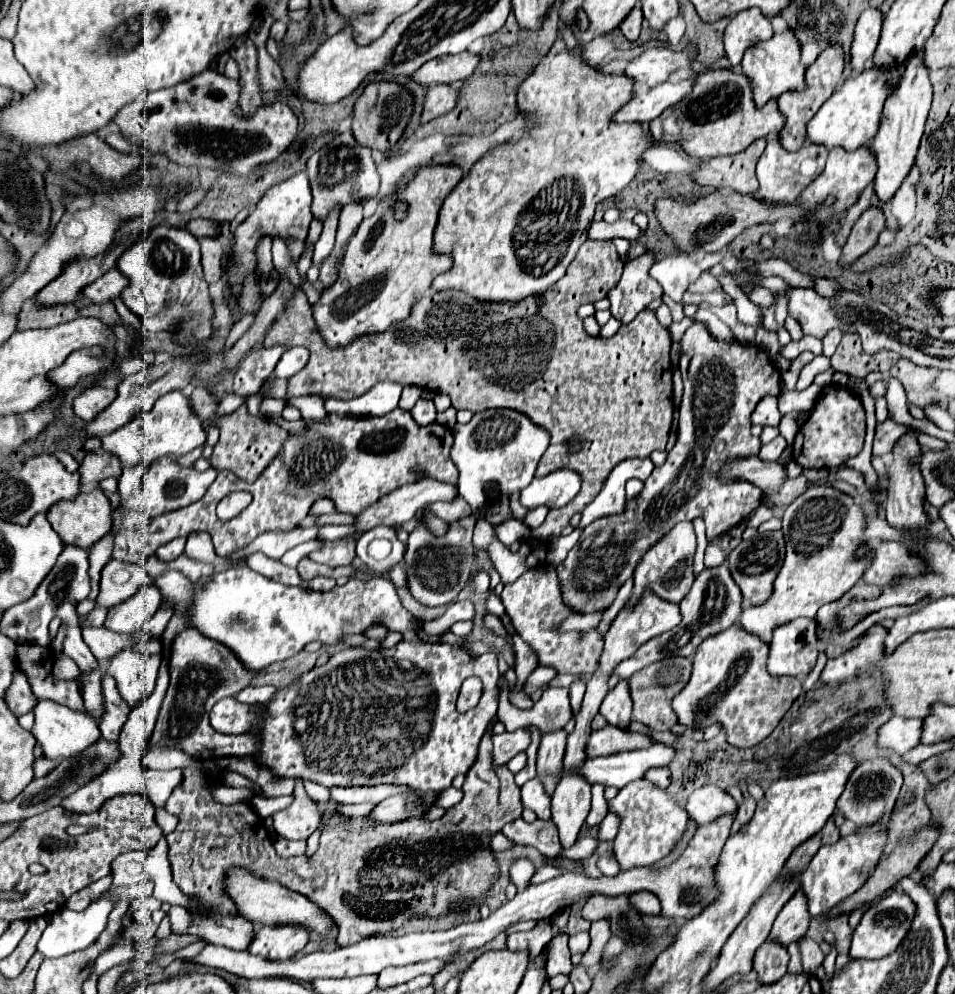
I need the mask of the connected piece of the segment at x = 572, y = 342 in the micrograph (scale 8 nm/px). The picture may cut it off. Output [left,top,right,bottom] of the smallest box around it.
[264,239,674,541]

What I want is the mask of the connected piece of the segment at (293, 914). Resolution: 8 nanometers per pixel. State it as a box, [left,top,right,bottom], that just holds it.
[224,867,334,935]

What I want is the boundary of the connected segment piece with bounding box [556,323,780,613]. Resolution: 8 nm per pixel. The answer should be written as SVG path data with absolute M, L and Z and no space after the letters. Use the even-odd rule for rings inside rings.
M690 325L680 341L680 373L684 381L684 395L680 405L680 423L678 423L678 441L676 447L668 453L668 459L662 467L654 469L652 475L644 481L644 489L638 497L626 501L626 509L620 515L610 515L602 521L596 521L600 535L594 543L582 551L580 543L568 553L568 557L556 565L558 579L562 583L562 599L566 599L568 607L574 607L574 613L594 613L604 611L612 605L618 589L624 585L628 577L632 577L636 565L642 561L642 555L658 541L658 537L666 535L680 521L704 519L706 523L706 539L708 543L718 537L718 533L726 533L730 527L740 525L754 509L764 505L764 493L746 481L724 481L720 475L720 467L728 459L758 455L760 439L750 433L750 415L760 399L772 395L780 395L780 373L772 365L770 357L758 345L742 345L738 341L718 341L714 339L704 325ZM724 441L724 451L716 453L716 445Z

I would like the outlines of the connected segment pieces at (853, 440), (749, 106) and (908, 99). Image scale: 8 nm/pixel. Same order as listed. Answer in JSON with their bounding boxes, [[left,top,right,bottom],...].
[[792,385,866,469],[652,69,784,159],[870,53,932,203]]

